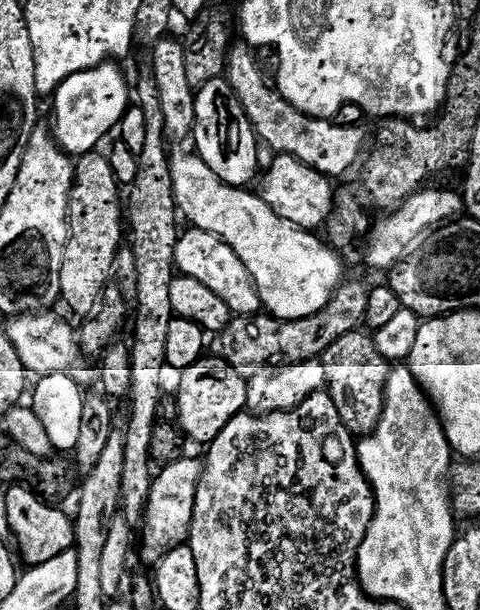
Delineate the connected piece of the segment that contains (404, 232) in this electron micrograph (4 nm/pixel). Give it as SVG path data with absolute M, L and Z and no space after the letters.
M426 187L416 192L400 208L381 218L384 220L373 224L366 239L366 245L372 248L372 264L368 267L369 270L390 271L401 259L405 258L410 249L408 247L422 233L432 227L439 228L441 225L455 220L464 211L464 201L459 192L430 188Z

